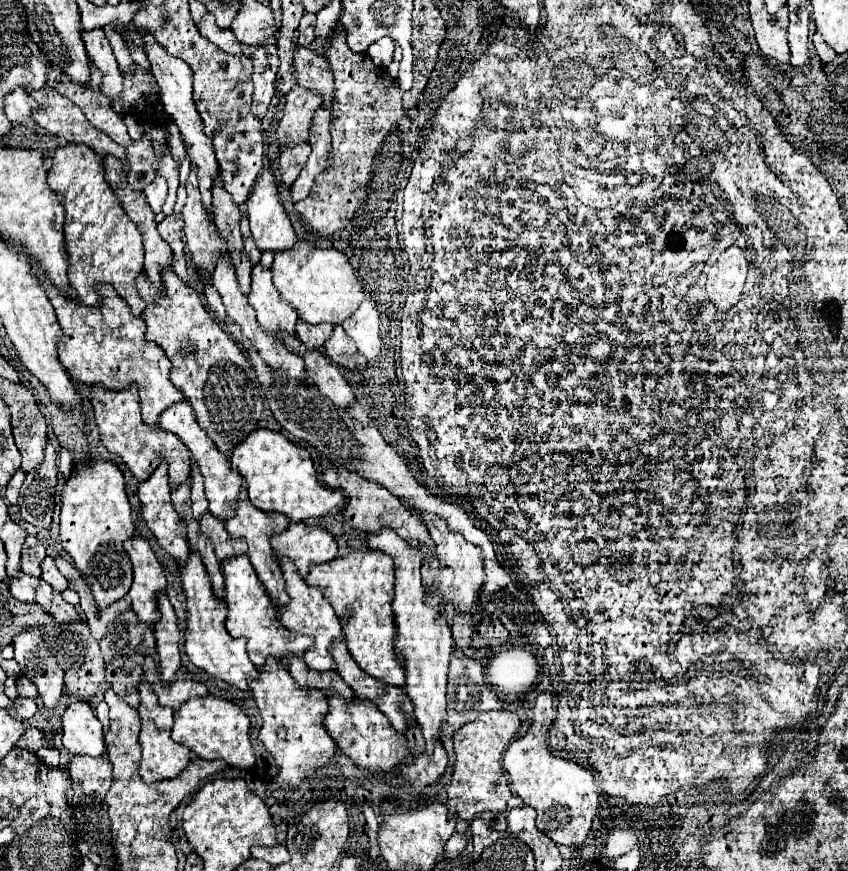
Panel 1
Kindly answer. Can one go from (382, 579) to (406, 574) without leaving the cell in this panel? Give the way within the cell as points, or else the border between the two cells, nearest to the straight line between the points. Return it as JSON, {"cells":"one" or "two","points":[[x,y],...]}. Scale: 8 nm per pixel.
{"cells":"two","points":[[375,551],[388,553],[395,564],[396,583],[392,610],[396,627],[395,651],[401,657]]}

